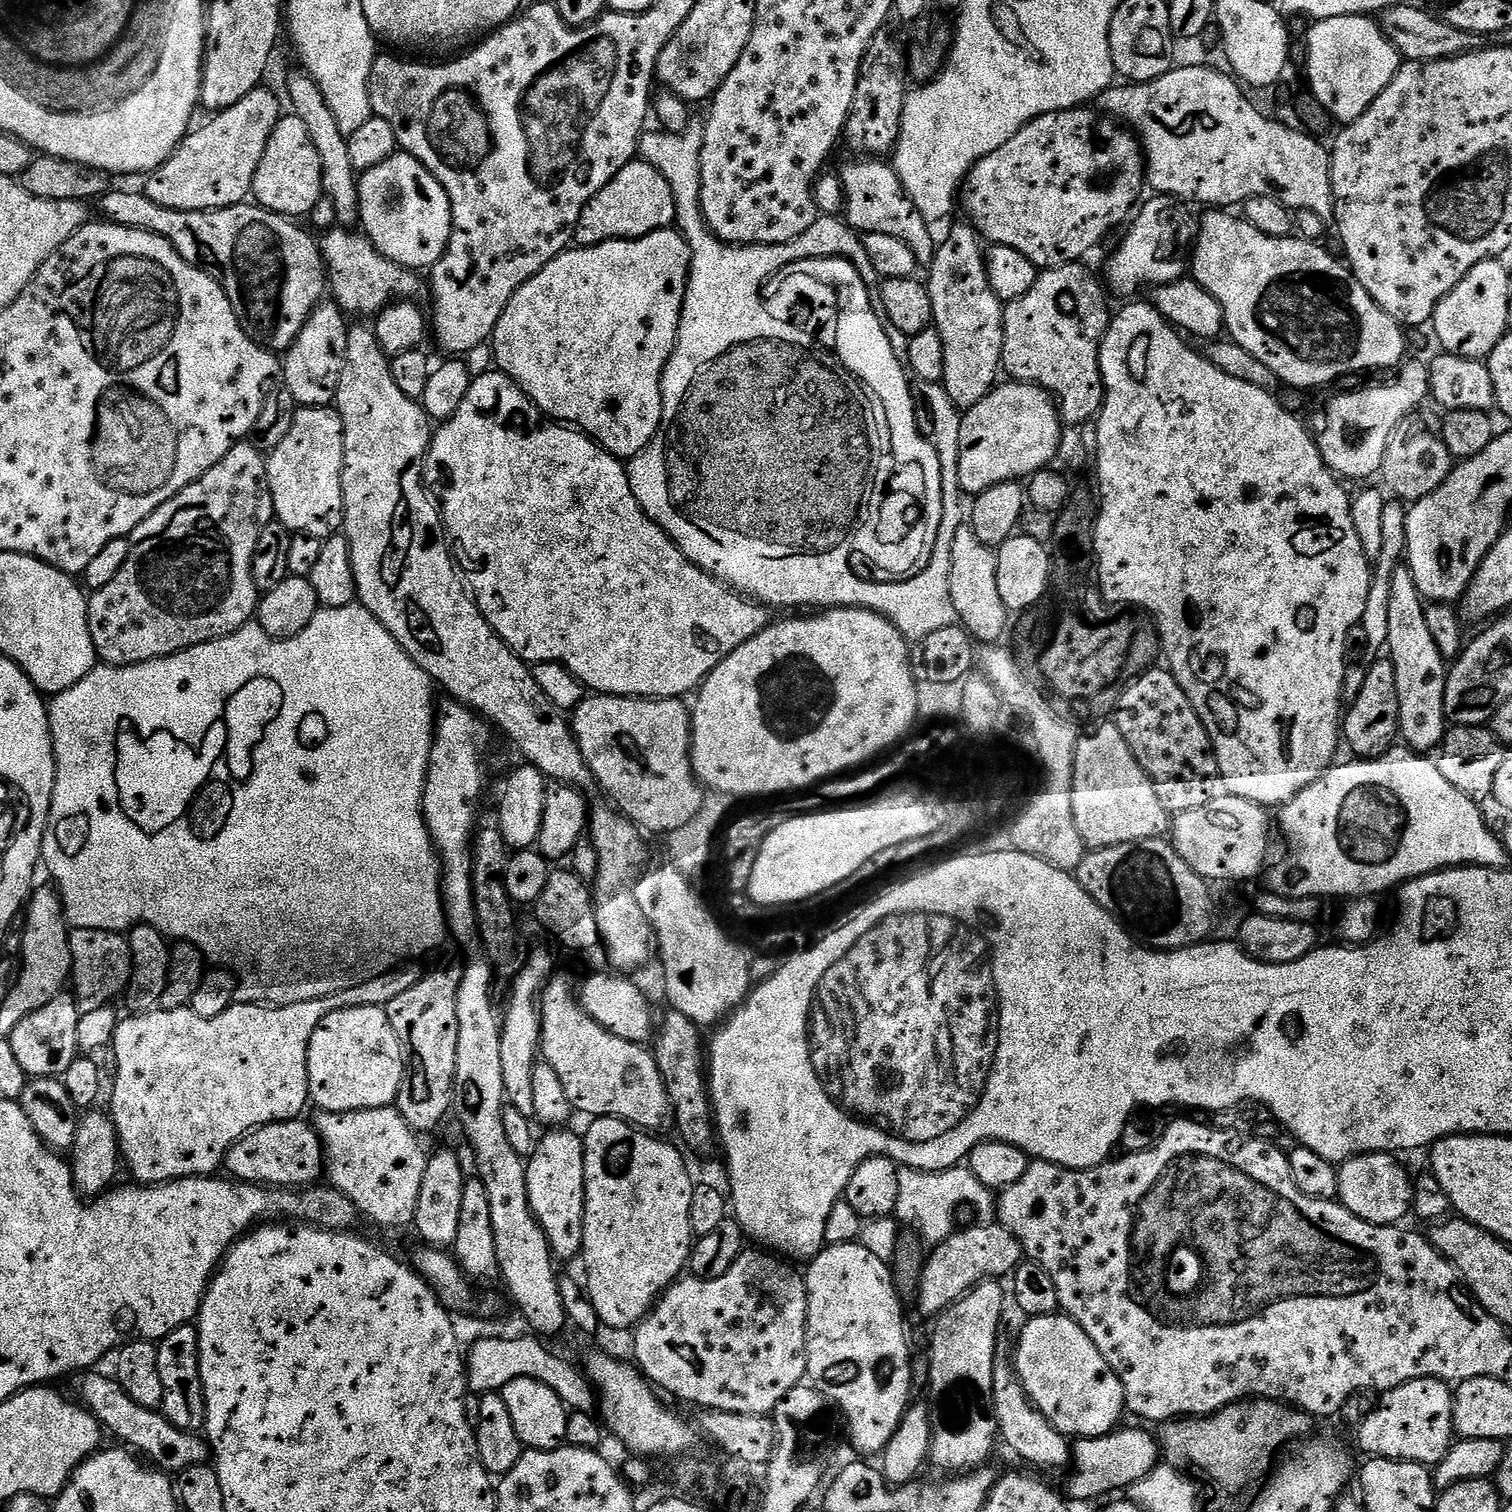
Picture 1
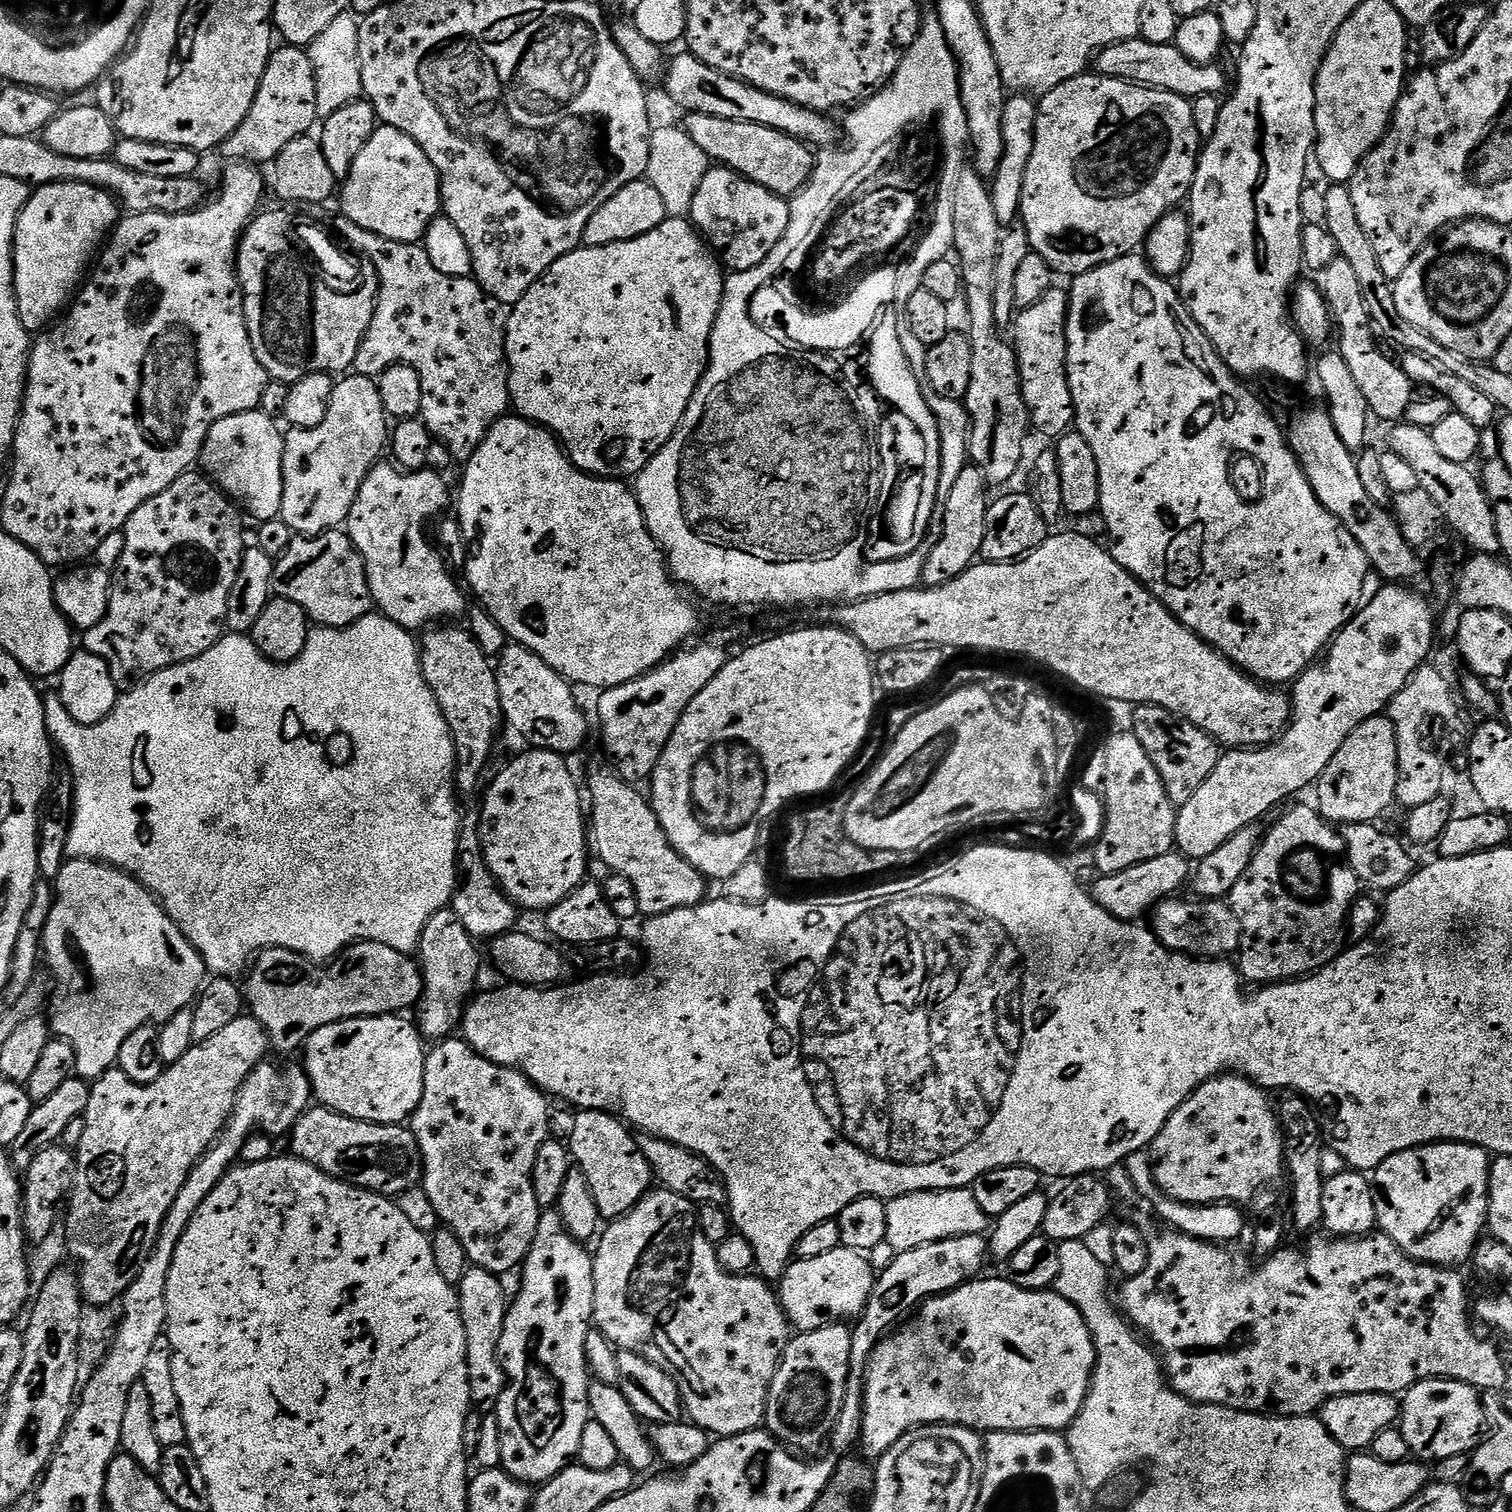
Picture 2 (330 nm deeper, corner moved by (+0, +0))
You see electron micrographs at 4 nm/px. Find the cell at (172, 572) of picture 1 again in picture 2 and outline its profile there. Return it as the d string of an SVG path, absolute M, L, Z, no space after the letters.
M189 470L162 494L138 506L126 521L122 529L126 550L114 569L120 581L111 585L108 613L82 636L83 647L107 662L121 689L127 690L155 672L206 654L225 635L230 594L246 547L243 519L241 509L207 476Z

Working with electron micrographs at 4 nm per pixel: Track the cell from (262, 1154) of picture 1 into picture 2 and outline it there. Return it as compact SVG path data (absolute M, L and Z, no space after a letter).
M309 1107L290 1133L291 1155L310 1162L328 1176L343 1178L356 1188L398 1198L411 1188L421 1187L424 1159L411 1127L399 1124L371 1124L344 1116L332 1108Z

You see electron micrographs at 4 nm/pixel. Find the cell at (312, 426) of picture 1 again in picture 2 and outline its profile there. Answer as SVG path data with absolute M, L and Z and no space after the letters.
M355 374L337 379L322 423L316 428L292 428L289 433L284 436L284 489L279 519L284 520L293 533L304 538L339 529L347 521L368 471L383 457L380 456L383 452L385 455L390 444L390 417L382 406L379 383L371 376Z

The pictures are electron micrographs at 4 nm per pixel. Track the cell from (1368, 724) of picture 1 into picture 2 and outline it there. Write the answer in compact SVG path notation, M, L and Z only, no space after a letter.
M1381 714L1362 722L1350 738L1330 758L1330 766L1314 785L1315 807L1325 820L1336 826L1370 824L1393 806L1399 785L1399 744L1394 722L1388 714Z

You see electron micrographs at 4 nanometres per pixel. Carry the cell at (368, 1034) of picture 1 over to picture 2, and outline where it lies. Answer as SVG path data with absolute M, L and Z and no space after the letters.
M400 1014L391 1016L359 1016L356 1020L339 1020L330 1026L322 1026L310 1037L306 1042L306 1047L303 1049L302 1059L303 1067L308 1073L309 1080L312 1081L312 1091L315 1099L319 1101L323 1107L332 1108L336 1112L342 1113L344 1116L349 1116L355 1120L365 1120L371 1124L399 1124L403 1125L405 1121L415 1112L416 1107L420 1104L420 1099L424 1093L424 1062L426 1059L426 1044L420 1034L420 1029L415 1023L412 1024Z

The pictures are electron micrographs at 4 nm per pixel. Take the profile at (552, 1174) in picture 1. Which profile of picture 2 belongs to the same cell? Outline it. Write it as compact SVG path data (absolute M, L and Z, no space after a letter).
M545 1211L540 1217L540 1225L538 1226L538 1234L534 1240L534 1246L522 1265L524 1285L521 1286L520 1293L514 1296L514 1299L509 1303L508 1317L502 1326L500 1362L504 1366L506 1383L502 1398L498 1401L494 1409L494 1415L500 1427L500 1437L502 1438L502 1458L500 1462L503 1471L509 1472L515 1480L519 1480L529 1486L539 1486L546 1483L546 1481L554 1478L563 1468L567 1468L569 1464L573 1463L579 1457L580 1447L582 1446L582 1430L586 1430L590 1419L590 1402L588 1401L590 1369L588 1367L588 1359L586 1358L586 1338L594 1328L594 1321L592 1319L592 1311L594 1310L594 1266L592 1265L592 1261L594 1256L589 1249L587 1252L584 1248L587 1247L568 1233L559 1211Z

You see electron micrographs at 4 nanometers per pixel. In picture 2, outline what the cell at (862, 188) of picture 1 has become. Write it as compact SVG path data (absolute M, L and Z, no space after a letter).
M681 51L681 56L676 56L666 68L663 77L664 88L668 96L680 108L685 108L685 113L701 112L710 114L714 118L726 118L738 122L754 122L762 126L770 126L774 130L793 136L795 140L803 140L809 146L832 146L836 139L841 139L842 128L831 119L831 115L823 112L815 112L809 108L798 106L786 98L772 96L768 92L758 90L746 82L742 82L733 76L727 76L725 72L714 70L703 64L691 52Z

